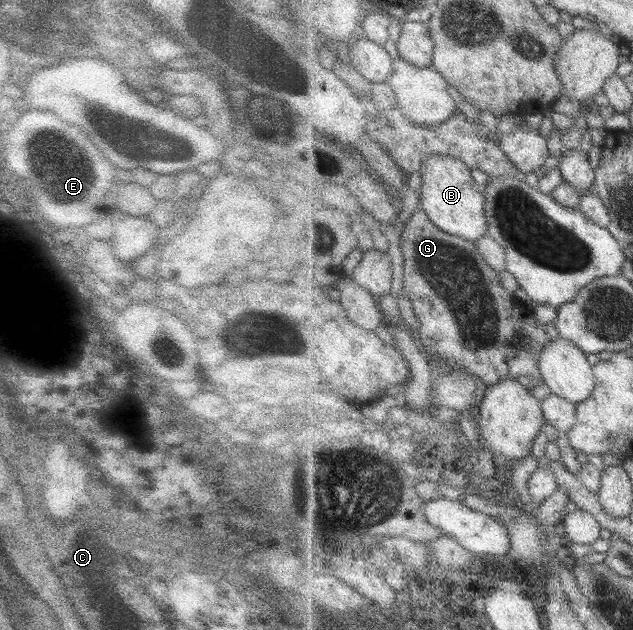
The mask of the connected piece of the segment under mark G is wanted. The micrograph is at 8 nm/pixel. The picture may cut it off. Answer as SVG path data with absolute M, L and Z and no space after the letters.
M424 208L415 209L400 236L406 258L404 293L412 301L414 312L421 322L420 340L429 358L467 371L482 379L488 387L508 379L519 381L529 388L544 384L540 358L543 349L559 338L557 323L541 324L537 321L534 304L504 288L499 271L487 262L479 247L438 227Z

